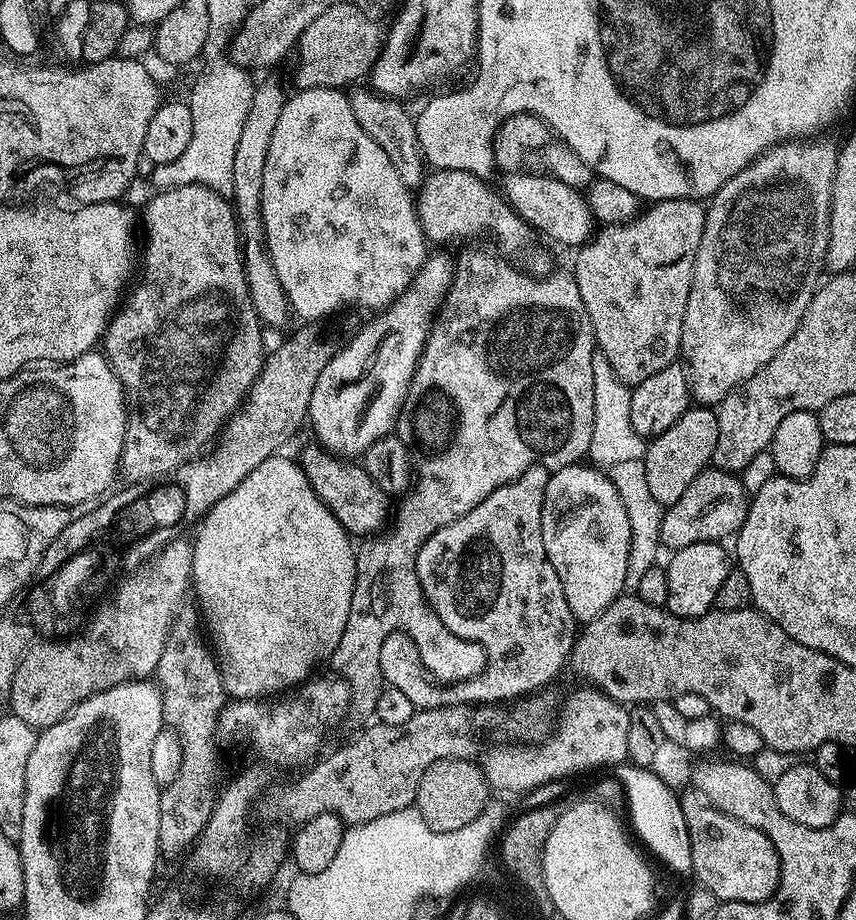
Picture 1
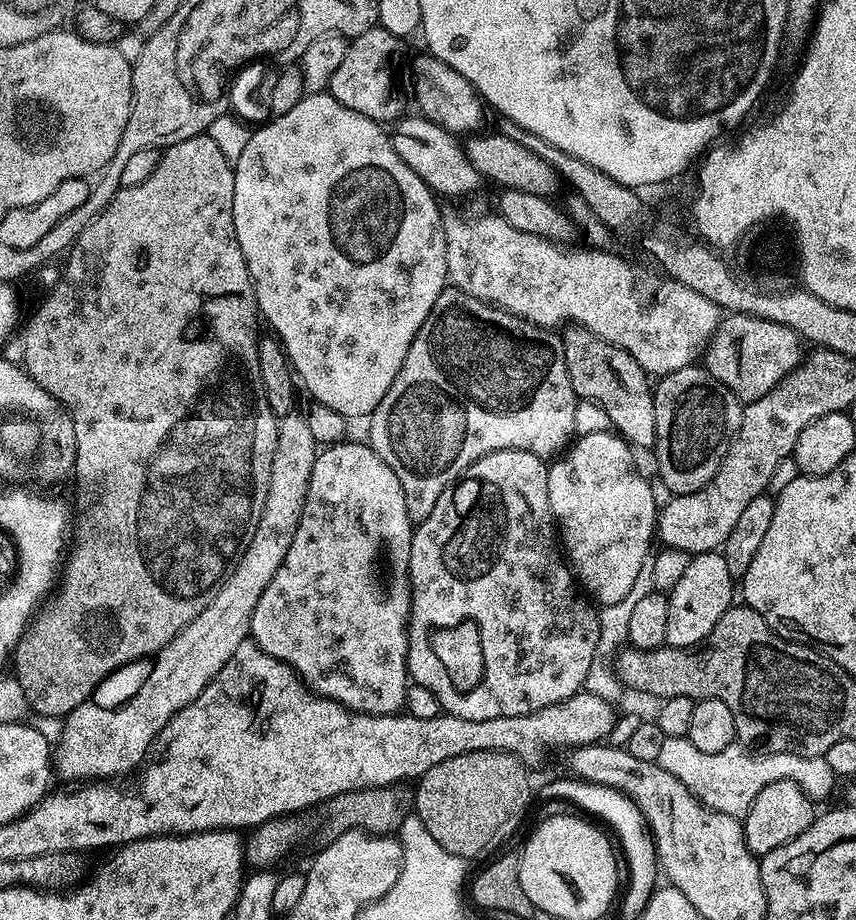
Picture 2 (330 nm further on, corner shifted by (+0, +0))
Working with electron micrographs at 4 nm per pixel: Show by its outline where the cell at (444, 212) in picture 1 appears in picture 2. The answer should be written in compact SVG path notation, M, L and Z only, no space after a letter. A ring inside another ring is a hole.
M569 323L564 330L562 339L566 370L570 374L570 386L574 386L577 397L602 406L613 427L631 445L637 449L655 449L656 427L652 401L654 388L650 383L649 373L638 366L636 359L626 350L607 344L605 340L598 338L598 334L586 330L582 324Z

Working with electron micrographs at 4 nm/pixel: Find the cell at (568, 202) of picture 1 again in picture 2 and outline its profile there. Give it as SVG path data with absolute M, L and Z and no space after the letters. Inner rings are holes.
M419 114L405 115L393 128L396 129L391 129L390 135L398 158L402 158L402 162L406 162L406 166L410 166L437 197L468 196L479 190L481 174L470 162L465 145L459 144L453 133Z

